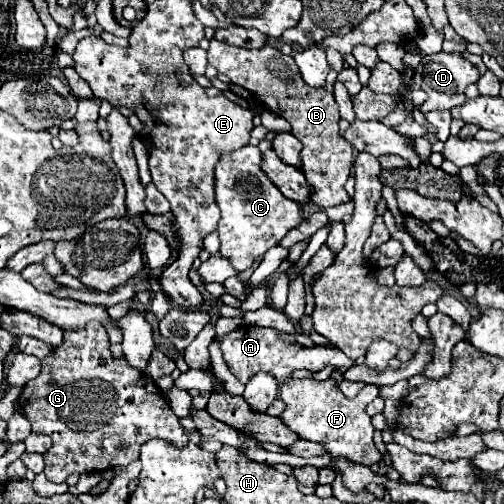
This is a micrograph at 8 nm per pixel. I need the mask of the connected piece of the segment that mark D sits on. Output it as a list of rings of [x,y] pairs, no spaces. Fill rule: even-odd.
[[[435,53],[435,55],[423,55],[419,67],[413,73],[413,85],[423,89],[429,99],[421,105],[421,111],[433,111],[433,109],[453,109],[457,105],[463,105],[465,95],[463,89],[469,83],[477,83],[479,79],[479,69],[475,65],[471,65],[469,61],[463,59],[461,53]]]

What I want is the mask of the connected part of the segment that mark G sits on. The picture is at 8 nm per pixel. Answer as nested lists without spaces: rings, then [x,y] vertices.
[[[89,321],[89,325],[85,325],[85,327],[81,327],[81,329],[65,331],[65,341],[63,341],[61,345],[57,345],[57,349],[53,349],[53,351],[49,353],[49,357],[45,357],[45,359],[41,361],[41,373],[39,373],[33,381],[27,381],[27,385],[23,387],[21,397],[19,397],[19,405],[21,405],[23,413],[25,413],[25,417],[29,419],[33,431],[45,433],[45,435],[49,435],[49,437],[53,439],[53,447],[43,455],[43,459],[45,459],[45,471],[43,471],[43,473],[45,473],[47,479],[53,481],[53,483],[63,483],[71,473],[79,473],[79,475],[81,475],[81,473],[101,473],[101,471],[115,469],[115,467],[123,469],[123,467],[127,467],[129,463],[133,463],[133,461],[139,459],[139,447],[141,447],[145,441],[149,441],[149,439],[163,439],[163,441],[169,441],[171,445],[177,445],[179,449],[189,443],[189,437],[187,437],[187,433],[183,431],[183,427],[181,427],[181,423],[179,423],[179,417],[171,411],[169,403],[167,403],[165,397],[157,391],[155,383],[153,383],[151,379],[143,377],[143,373],[141,373],[139,369],[133,369],[125,359],[115,359],[115,357],[111,355],[107,331],[103,329],[103,325],[97,325],[97,321]]]

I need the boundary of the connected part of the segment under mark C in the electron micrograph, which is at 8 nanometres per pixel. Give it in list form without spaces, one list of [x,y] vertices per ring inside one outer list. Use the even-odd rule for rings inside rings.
[[[243,147],[231,153],[221,153],[215,165],[215,203],[221,209],[217,233],[221,239],[221,255],[231,261],[237,271],[249,269],[257,257],[277,245],[289,229],[297,227],[301,219],[299,203],[289,201],[269,181],[261,169],[261,151],[257,147]]]

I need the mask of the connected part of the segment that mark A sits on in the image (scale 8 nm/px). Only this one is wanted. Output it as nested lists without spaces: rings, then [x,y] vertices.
[[[241,325],[239,329],[235,329],[229,335],[217,337],[219,347],[223,351],[223,359],[229,367],[229,371],[241,381],[247,383],[253,375],[257,375],[259,371],[271,373],[279,383],[283,383],[285,379],[291,377],[291,373],[295,369],[307,369],[311,373],[321,371],[325,367],[331,367],[333,371],[341,371],[345,373],[347,369],[351,369],[355,365],[353,359],[349,359],[345,353],[341,353],[335,347],[327,347],[327,345],[313,345],[313,347],[301,347],[301,345],[293,345],[287,341],[279,339],[279,331],[275,329],[265,329],[265,327],[251,327],[251,325]]]

